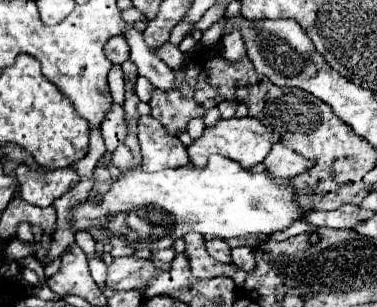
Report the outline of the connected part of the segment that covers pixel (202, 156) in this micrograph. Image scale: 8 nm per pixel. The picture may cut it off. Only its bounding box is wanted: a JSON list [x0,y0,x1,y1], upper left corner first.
[188,117,280,169]

